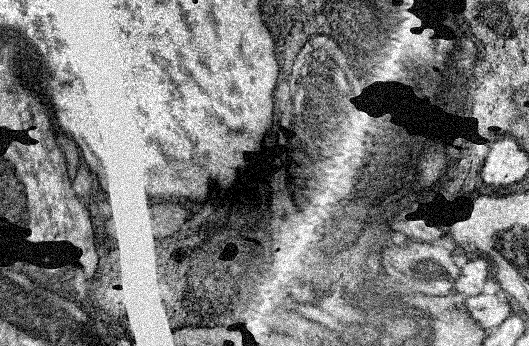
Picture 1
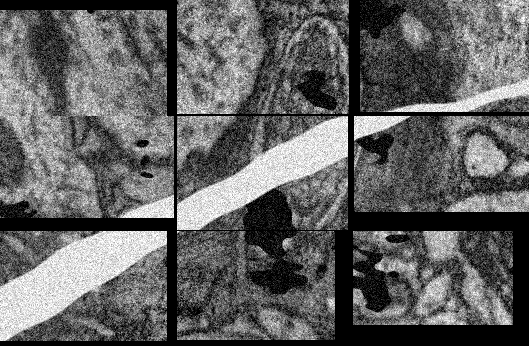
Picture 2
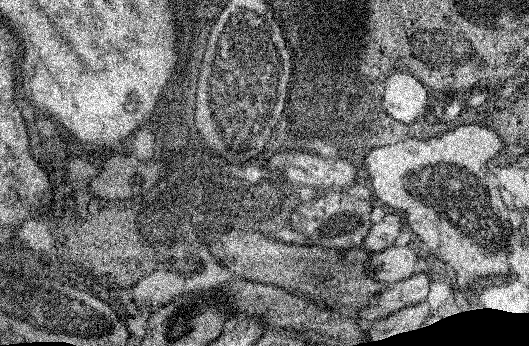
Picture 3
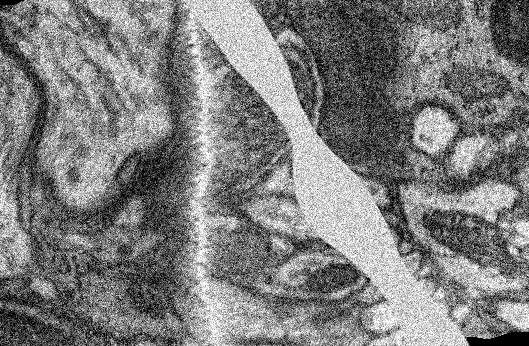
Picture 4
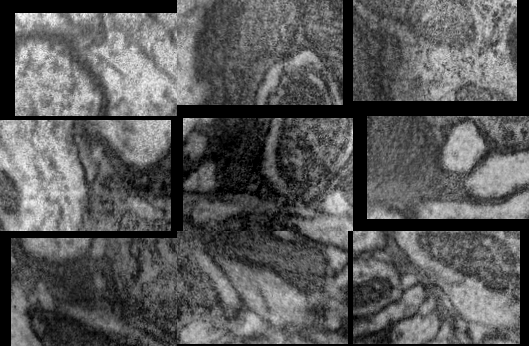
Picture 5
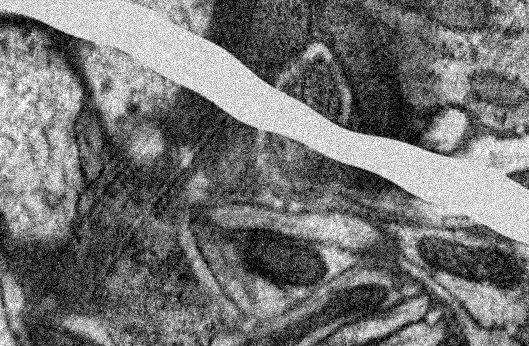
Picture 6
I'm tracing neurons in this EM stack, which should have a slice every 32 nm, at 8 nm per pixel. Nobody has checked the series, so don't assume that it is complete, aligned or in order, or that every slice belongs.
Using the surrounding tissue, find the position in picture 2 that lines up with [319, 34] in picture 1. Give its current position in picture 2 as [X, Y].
[316, 10]

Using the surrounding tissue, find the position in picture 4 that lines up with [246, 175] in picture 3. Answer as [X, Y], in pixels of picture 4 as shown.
[228, 219]

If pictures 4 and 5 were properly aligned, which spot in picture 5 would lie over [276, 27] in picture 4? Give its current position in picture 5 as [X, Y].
[294, 44]

